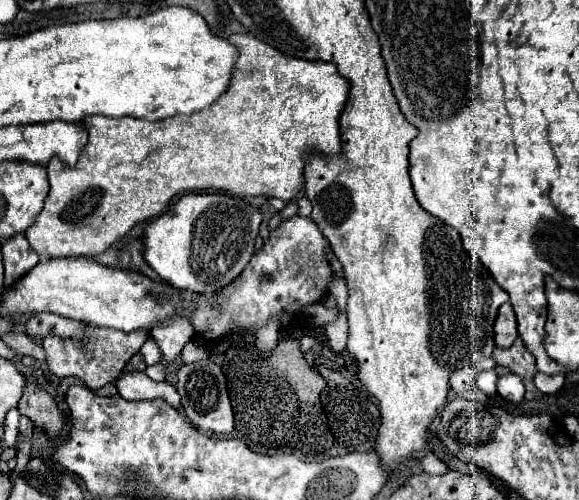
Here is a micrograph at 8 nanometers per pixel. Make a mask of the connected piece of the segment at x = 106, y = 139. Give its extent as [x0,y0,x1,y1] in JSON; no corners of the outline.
[24,33,350,257]

